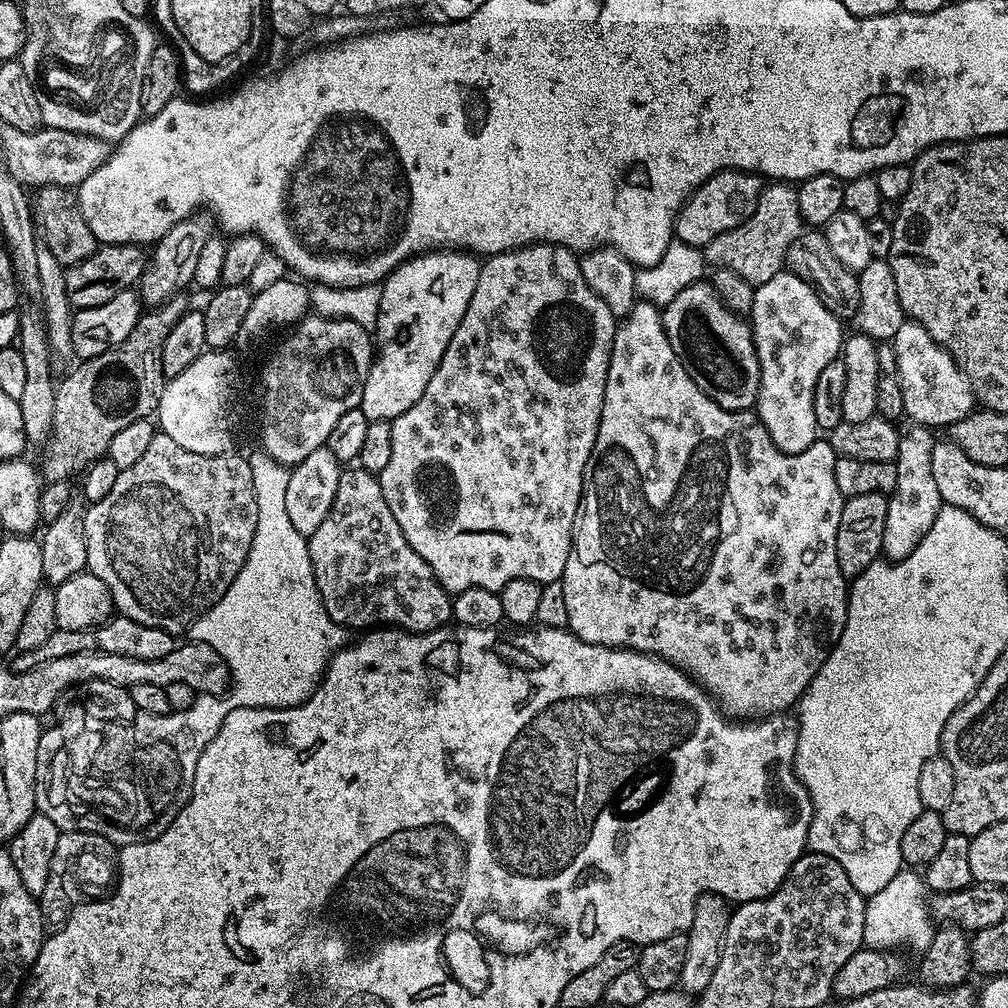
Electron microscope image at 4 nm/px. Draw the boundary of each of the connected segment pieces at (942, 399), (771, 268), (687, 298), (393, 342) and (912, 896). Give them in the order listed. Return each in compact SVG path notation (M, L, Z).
M905 319L904 324L898 326L898 334L891 340L891 344L894 354L897 355L896 376L900 380L902 402L904 403L903 415L911 423L924 424L933 430L939 430L939 428L944 430L949 424L966 418L974 411L978 401L972 392L970 382L964 376L964 371L957 366L954 358L945 348L938 346L938 342L934 342L934 338L930 338L930 334L926 334L926 330L921 324Z
M772 182L761 191L758 206L746 222L734 226L734 230L726 230L718 234L702 250L705 261L713 269L725 268L734 270L734 274L742 274L746 282L753 286L762 282L770 282L774 274L785 267L790 246L800 237L805 222L798 210L798 194L796 188L788 182Z
M708 282L686 286L674 302L663 305L662 315L666 338L698 390L731 412L751 409L758 398L760 367L749 321L725 306Z
M433 250L405 260L383 281L381 308L374 331L378 347L359 406L368 421L394 421L422 398L434 370L438 370L438 362L442 362L442 354L446 354L446 346L450 346L450 338L454 338L454 330L458 330L458 322L462 322L462 314L466 314L466 306L470 306L474 286L478 286L480 265L481 261L467 250Z
M902 870L894 874L884 889L865 899L862 938L867 947L881 950L913 948L916 954L922 954L930 946L933 931L934 921L926 899L924 878L919 871Z

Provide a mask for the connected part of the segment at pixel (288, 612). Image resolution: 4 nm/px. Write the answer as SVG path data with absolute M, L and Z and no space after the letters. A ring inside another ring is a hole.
M263 454L257 456L249 455L247 457L248 465L252 467L254 474L254 498L258 502L258 526L254 526L254 542L250 546L250 554L246 558L246 562L242 566L242 570L238 570L234 582L227 588L226 594L220 596L218 603L213 604L202 615L195 618L188 628L188 635L191 641L204 643L217 650L220 657L227 662L229 670L229 679L231 690L226 697L211 696L208 693L199 693L194 703L185 711L172 712L169 715L161 716L158 720L140 720L140 726L137 730L144 728L144 724L148 724L148 738L162 738L162 742L174 753L174 760L180 763L179 779L191 780L192 769L198 766L198 758L202 754L202 750L210 742L210 738L214 738L214 734L218 734L218 730L222 726L222 722L226 718L226 714L232 708L253 707L253 708L293 708L296 704L301 704L303 700L309 700L312 692L320 684L320 679L324 677L324 672L328 668L329 662L332 660L334 653L340 651L345 644L349 643L350 636L343 624L336 624L330 618L330 614L326 614L324 604L320 601L320 592L316 588L314 582L314 570L310 562L310 550L308 549L308 537L298 534L298 530L294 530L290 518L286 514L286 490L290 483L289 465L280 464L274 458Z

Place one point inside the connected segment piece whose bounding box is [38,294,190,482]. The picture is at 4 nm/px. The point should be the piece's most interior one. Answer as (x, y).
(104, 394)

